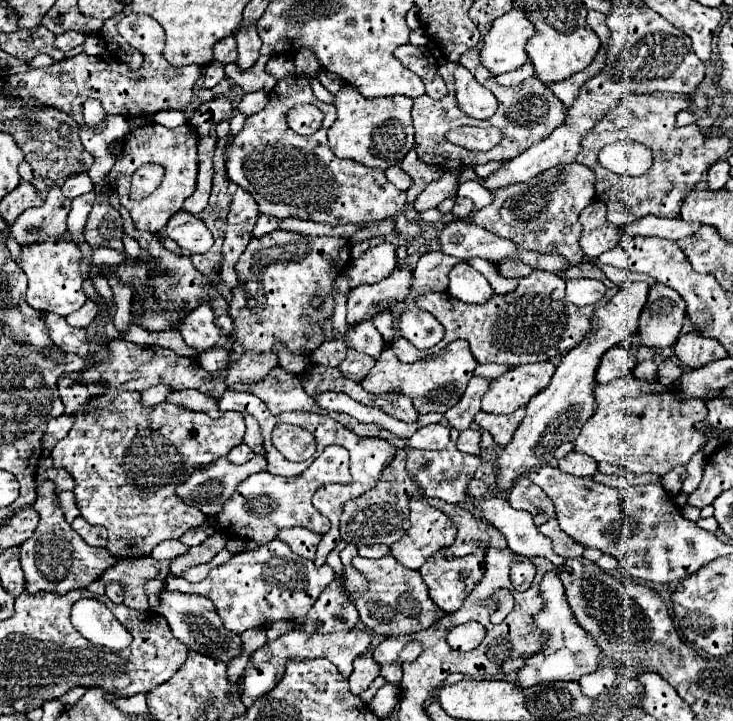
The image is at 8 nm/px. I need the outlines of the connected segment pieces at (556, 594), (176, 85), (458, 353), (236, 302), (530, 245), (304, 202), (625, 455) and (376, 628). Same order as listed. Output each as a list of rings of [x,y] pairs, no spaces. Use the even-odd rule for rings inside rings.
[[[546,573],[542,579],[542,597],[546,601],[546,607],[536,617],[536,625],[540,631],[550,633],[550,639],[544,643],[544,651],[532,655],[526,659],[524,667],[518,671],[518,687],[532,687],[538,683],[550,683],[550,681],[578,681],[582,675],[594,673],[598,669],[600,649],[598,645],[586,635],[586,631],[576,623],[570,605],[564,595],[562,581],[556,573]]]
[[[158,25],[158,49],[146,51],[144,63],[138,69],[130,69],[126,63],[120,61],[104,61],[102,57],[90,57],[86,53],[80,53],[72,59],[64,59],[60,63],[54,63],[44,69],[28,69],[26,73],[12,75],[6,81],[6,95],[20,97],[24,101],[36,99],[40,103],[52,105],[54,109],[66,111],[74,117],[78,125],[82,125],[82,105],[86,99],[98,99],[108,115],[124,115],[140,117],[140,115],[152,115],[160,109],[182,109],[190,103],[192,87],[202,74],[204,69],[196,64],[187,65],[176,69],[162,57],[162,33],[164,29]]]
[[[454,341],[448,347],[444,347],[436,357],[426,359],[426,361],[416,361],[412,365],[400,363],[396,359],[396,355],[392,353],[392,349],[386,347],[382,351],[382,359],[374,365],[374,369],[368,373],[368,377],[364,377],[362,387],[368,393],[376,393],[376,395],[388,393],[392,389],[400,389],[402,395],[412,399],[414,409],[420,415],[434,413],[434,411],[436,413],[446,413],[450,407],[454,407],[460,401],[468,381],[474,375],[476,365],[478,365],[478,361],[470,353],[466,341]]]
[[[276,229],[260,239],[256,237],[250,239],[250,273],[238,273],[238,277],[246,277],[252,281],[256,281],[258,277],[260,291],[232,291],[230,301],[230,317],[234,321],[232,339],[236,339],[242,345],[244,353],[228,369],[228,383],[258,383],[260,379],[268,377],[268,373],[278,365],[278,359],[272,353],[272,345],[276,341],[286,343],[292,353],[300,355],[310,355],[320,347],[320,327],[314,329],[314,325],[320,323],[320,319],[328,319],[330,311],[334,311],[334,281],[336,275],[340,275],[346,263],[350,261],[350,247],[352,247],[350,241],[344,237],[306,237],[282,229]],[[314,295],[320,295],[324,299],[322,309],[314,309],[310,305]]]
[[[558,165],[528,183],[518,183],[492,191],[492,203],[478,209],[472,219],[486,231],[510,239],[520,249],[560,255],[572,267],[584,261],[584,253],[578,245],[582,233],[578,215],[584,207],[588,207],[588,203],[594,201],[594,183],[596,177],[586,165]]]
[[[290,77],[276,83],[276,87],[270,91],[270,101],[264,107],[264,111],[250,115],[244,123],[244,129],[232,139],[230,149],[226,151],[226,173],[232,183],[246,189],[258,203],[260,213],[286,219],[304,219],[304,221],[318,221],[328,225],[348,225],[348,223],[370,223],[378,219],[388,219],[396,215],[404,207],[404,191],[396,189],[384,175],[384,171],[362,167],[356,161],[338,159],[326,139],[326,131],[336,121],[336,107],[322,103],[314,97],[310,81],[306,77]],[[298,103],[312,103],[324,113],[322,127],[314,135],[298,135],[286,125],[288,111]]]
[[[634,375],[596,385],[594,393],[598,409],[576,437],[574,451],[590,455],[598,463],[600,473],[664,475],[676,465],[686,465],[702,447],[704,437],[692,429],[692,423],[708,415],[702,399],[682,399],[676,389],[638,381]]]
[[[388,553],[386,557],[380,557],[380,559],[354,557],[352,567],[356,571],[362,571],[362,575],[368,579],[368,591],[364,591],[364,595],[360,595],[354,601],[354,605],[360,613],[360,621],[370,631],[384,635],[384,637],[412,635],[422,629],[428,629],[444,615],[444,611],[428,597],[422,575],[398,563],[394,555]]]

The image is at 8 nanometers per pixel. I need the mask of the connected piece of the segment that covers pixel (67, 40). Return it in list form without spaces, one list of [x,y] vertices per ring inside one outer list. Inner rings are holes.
[[[64,33],[64,35],[60,35],[60,37],[56,37],[56,47],[60,49],[60,51],[64,51],[64,53],[68,53],[70,49],[74,49],[74,47],[78,47],[78,45],[82,45],[84,43],[84,35],[82,33]]]

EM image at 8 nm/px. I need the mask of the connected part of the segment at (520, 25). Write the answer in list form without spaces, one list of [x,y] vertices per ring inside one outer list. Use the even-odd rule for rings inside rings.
[[[514,7],[504,17],[496,19],[492,29],[482,37],[482,65],[490,69],[492,75],[500,75],[506,71],[514,71],[528,61],[526,55],[526,41],[534,35],[534,25],[526,19],[522,7]]]

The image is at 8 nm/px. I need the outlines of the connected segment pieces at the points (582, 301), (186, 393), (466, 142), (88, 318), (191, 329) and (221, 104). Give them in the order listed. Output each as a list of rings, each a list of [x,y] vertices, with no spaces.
[[[566,279],[566,299],[574,305],[592,305],[602,299],[606,287],[594,279]]]
[[[194,389],[172,391],[166,397],[166,403],[176,403],[176,405],[188,407],[192,411],[204,411],[210,417],[220,417],[222,415],[222,411],[218,409],[216,399],[212,399],[212,397],[208,397],[208,395],[200,393],[200,391],[194,391]]]
[[[458,127],[448,131],[446,139],[468,151],[488,151],[500,143],[502,133],[496,127]]]
[[[86,301],[78,311],[68,315],[66,321],[72,327],[82,327],[84,329],[84,327],[88,327],[94,321],[94,317],[96,317],[96,303],[94,301]]]
[[[204,303],[196,311],[188,313],[184,317],[184,323],[180,325],[180,335],[184,337],[186,345],[198,351],[210,349],[222,337],[222,331],[214,325],[214,315],[210,305]]]
[[[214,97],[212,101],[204,103],[198,107],[190,119],[192,127],[196,127],[196,131],[200,135],[204,133],[210,133],[212,127],[216,127],[220,121],[224,119],[230,119],[232,117],[232,103],[228,97]]]

